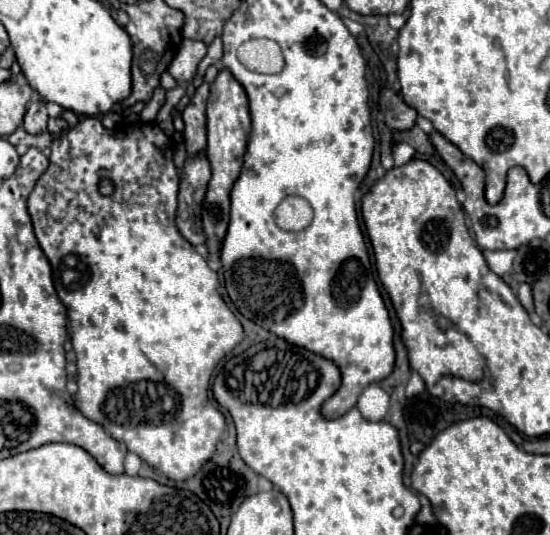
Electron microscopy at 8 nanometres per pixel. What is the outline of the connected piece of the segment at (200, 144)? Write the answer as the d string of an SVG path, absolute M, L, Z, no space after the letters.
M206 82L200 84L182 114L184 124L186 124L184 138L186 138L188 156L198 156L206 150L206 98L208 98L208 92L210 92L210 86Z

